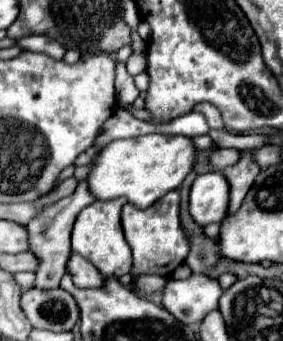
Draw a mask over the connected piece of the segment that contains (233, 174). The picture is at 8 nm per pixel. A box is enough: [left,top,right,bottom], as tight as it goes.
[223,150,259,214]

